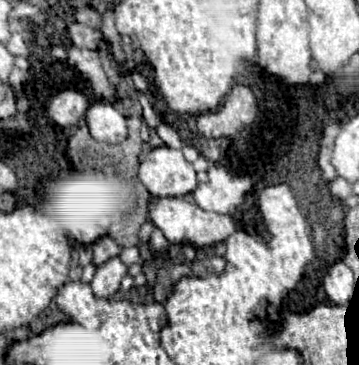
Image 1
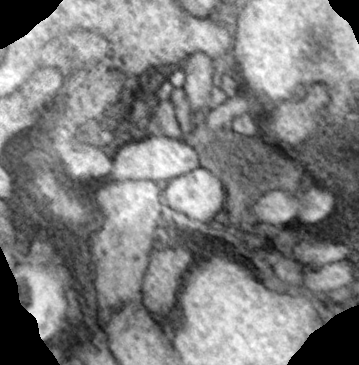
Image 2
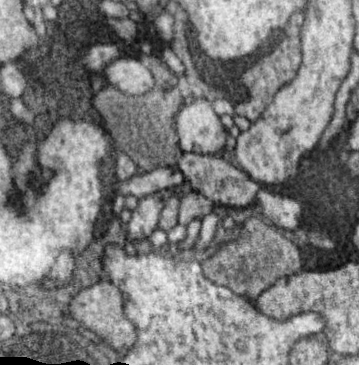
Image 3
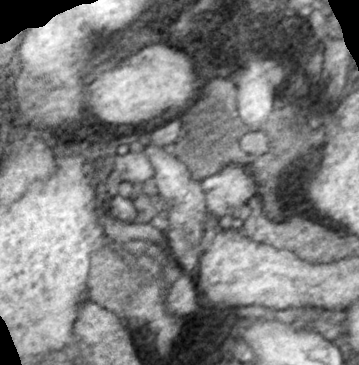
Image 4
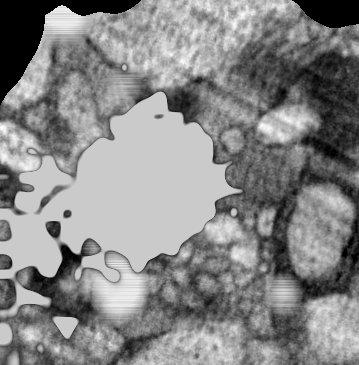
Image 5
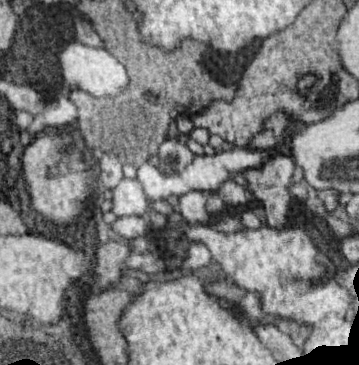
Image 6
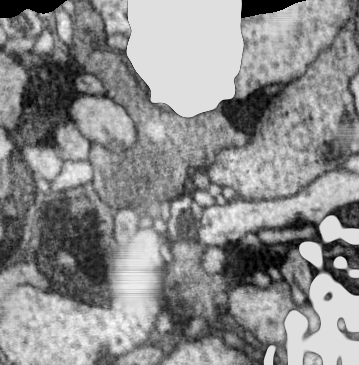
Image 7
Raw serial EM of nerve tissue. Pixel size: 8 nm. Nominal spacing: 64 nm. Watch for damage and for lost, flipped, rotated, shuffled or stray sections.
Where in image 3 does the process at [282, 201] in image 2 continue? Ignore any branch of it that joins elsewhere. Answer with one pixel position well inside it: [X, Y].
[127, 74]

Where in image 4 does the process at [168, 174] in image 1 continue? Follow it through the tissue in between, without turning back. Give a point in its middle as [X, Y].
[222, 192]

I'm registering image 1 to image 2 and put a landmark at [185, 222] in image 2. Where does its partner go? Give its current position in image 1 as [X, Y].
[188, 152]

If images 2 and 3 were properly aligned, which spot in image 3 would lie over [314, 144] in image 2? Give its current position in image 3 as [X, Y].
[73, 113]

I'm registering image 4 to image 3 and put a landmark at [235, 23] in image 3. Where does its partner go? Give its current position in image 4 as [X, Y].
[340, 187]

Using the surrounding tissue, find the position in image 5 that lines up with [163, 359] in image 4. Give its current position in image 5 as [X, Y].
[52, 289]

